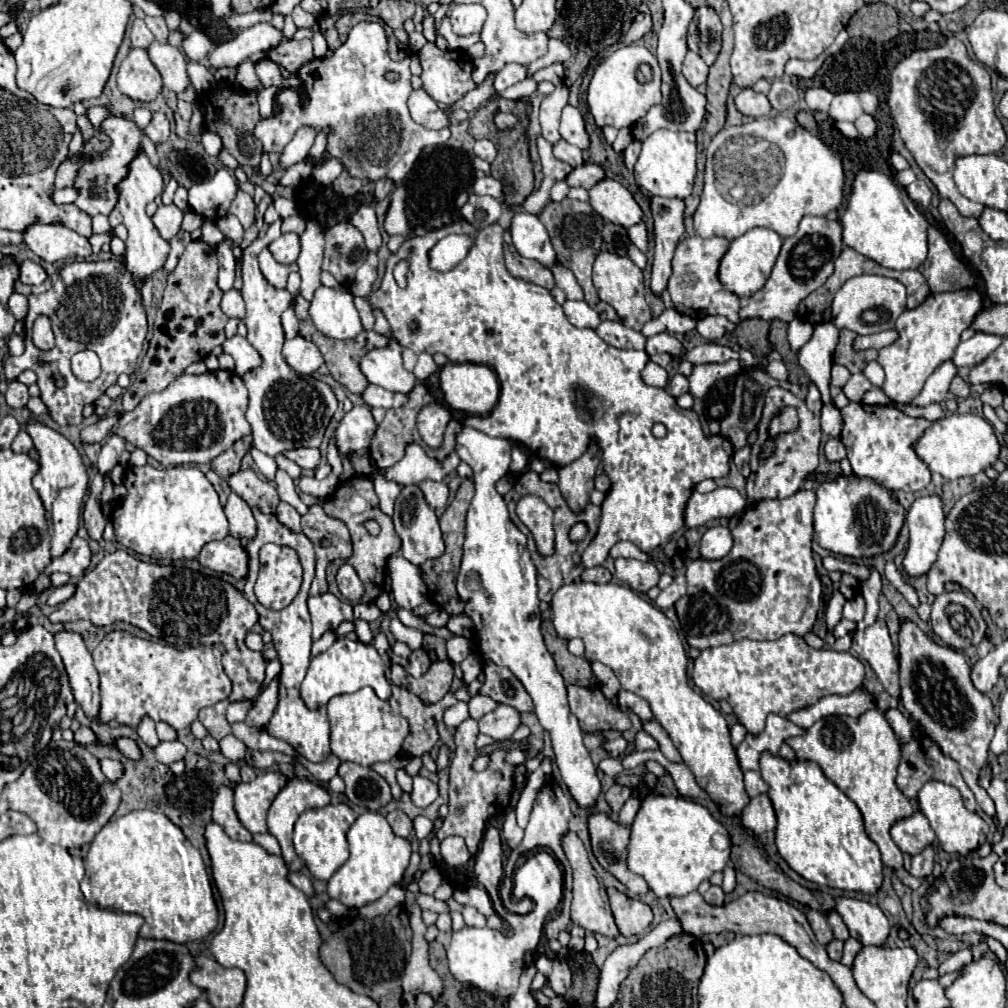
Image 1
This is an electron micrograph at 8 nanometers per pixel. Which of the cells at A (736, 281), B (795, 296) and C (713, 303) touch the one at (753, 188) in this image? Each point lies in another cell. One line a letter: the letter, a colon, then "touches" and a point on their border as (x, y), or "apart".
A: touches (759, 226)
B: touches (800, 221)
C: touches (704, 237)

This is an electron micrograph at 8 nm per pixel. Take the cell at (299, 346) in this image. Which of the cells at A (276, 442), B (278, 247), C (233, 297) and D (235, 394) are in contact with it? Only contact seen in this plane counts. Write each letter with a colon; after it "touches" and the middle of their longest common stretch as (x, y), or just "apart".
A: touches (291, 366)
B: apart
C: apart
D: apart

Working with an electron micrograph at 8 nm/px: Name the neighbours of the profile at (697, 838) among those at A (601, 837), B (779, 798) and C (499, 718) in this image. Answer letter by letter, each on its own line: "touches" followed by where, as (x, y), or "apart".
A: touches (630, 869)
B: apart
C: apart

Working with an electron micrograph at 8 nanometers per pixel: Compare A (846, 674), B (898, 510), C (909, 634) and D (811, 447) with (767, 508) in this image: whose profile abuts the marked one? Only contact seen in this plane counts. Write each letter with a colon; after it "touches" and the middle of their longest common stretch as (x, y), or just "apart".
A: touches (753, 639)
B: touches (813, 510)
C: apart
D: touches (778, 497)

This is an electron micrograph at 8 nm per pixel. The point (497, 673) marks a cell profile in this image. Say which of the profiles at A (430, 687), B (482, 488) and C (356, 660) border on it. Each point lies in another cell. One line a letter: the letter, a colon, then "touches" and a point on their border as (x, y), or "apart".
A: apart
B: touches (515, 677)
C: apart

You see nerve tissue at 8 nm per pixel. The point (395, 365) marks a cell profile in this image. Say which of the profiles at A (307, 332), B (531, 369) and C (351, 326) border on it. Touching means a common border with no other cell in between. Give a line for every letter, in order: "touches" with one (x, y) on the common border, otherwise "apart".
A: touches (364, 355)
B: touches (397, 341)
C: apart

